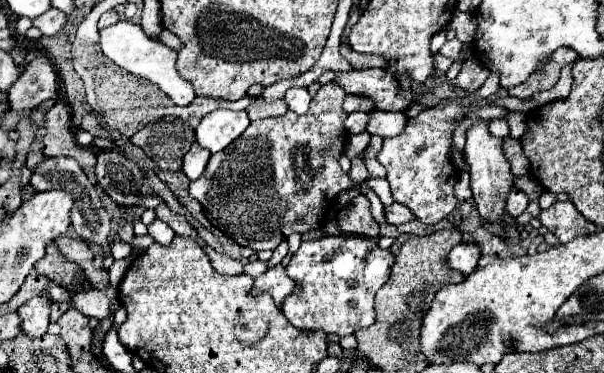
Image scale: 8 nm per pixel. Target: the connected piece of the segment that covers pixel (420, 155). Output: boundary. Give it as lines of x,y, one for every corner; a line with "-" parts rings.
492,71
490,77
484,81
484,85
476,93
456,97
452,101
442,101
440,105
430,107
418,117
410,119
408,129
404,129
404,133
384,139
384,147
378,153
378,161
388,171
386,179
392,187
392,197
396,203
410,207
412,213
416,213
416,219
432,225
444,219
456,207
458,199
454,197
452,189
460,171
454,167
448,153
452,147
452,141
450,141
454,131
452,121
464,117
464,107
472,105
476,99
490,97
492,93
498,91
498,87
500,87
500,77
498,73

